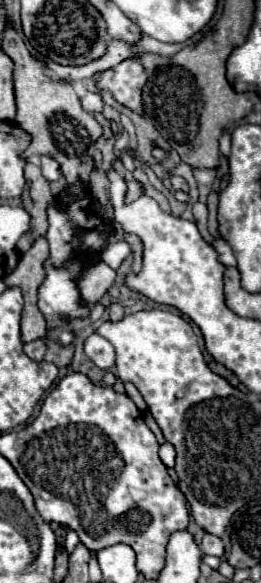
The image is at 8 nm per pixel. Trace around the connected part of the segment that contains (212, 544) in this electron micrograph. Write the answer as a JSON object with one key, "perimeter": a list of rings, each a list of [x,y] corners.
{"perimeter":[[[205,533],[203,537],[203,543],[201,543],[201,549],[203,553],[207,555],[215,555],[215,557],[221,557],[223,555],[223,541],[211,533]]]}

